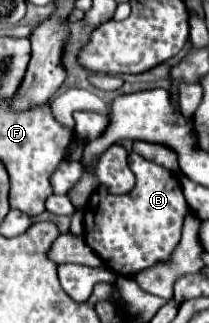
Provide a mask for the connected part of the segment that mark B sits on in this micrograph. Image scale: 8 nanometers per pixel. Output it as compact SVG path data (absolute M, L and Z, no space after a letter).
M136 152L128 154L128 166L136 176L132 192L118 196L100 187L89 198L92 207L84 212L86 244L118 276L136 276L160 262L168 262L180 242L184 218L190 214L176 174Z

